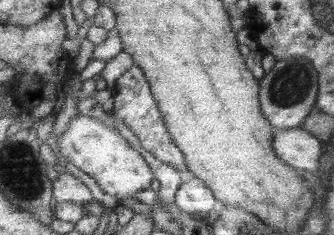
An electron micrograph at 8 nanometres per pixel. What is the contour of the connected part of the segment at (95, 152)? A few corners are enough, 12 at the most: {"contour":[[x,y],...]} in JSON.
{"contour":[[80,113],[61,153],[122,205],[156,179],[114,127]]}

